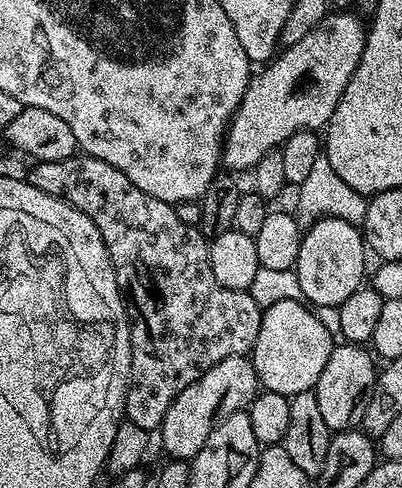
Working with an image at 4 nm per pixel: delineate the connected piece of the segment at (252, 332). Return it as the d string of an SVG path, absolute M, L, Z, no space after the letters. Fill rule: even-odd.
M74 155L62 161L39 161L30 164L30 166L29 174L27 174L29 184L39 187L39 191L43 191L52 197L59 197L62 201L67 201L75 206L79 211L83 211L83 215L87 215L87 219L91 219L91 223L95 223L95 227L107 247L113 270L117 276L117 286L120 287L122 294L127 298L127 305L131 310L131 324L128 326L128 329L130 328L129 390L125 393L123 417L124 420L135 423L135 427L143 427L150 431L160 430L163 419L167 415L167 407L171 407L171 403L175 403L175 399L184 389L191 387L191 383L195 383L203 374L211 371L211 367L215 367L215 363L219 363L228 357L244 357L252 350L256 336L259 335L263 305L252 297L254 295L252 292L244 289L228 289L219 284L215 279L215 274L211 272L209 241L200 228L196 224L188 225L177 214L178 210L163 199L155 199L155 195L147 195L147 191L139 191L139 187L135 187L135 183L131 183L131 179L127 179L127 175L123 175L123 171L115 171L115 167L111 167L111 163L103 163L103 159L95 159L94 157Z

